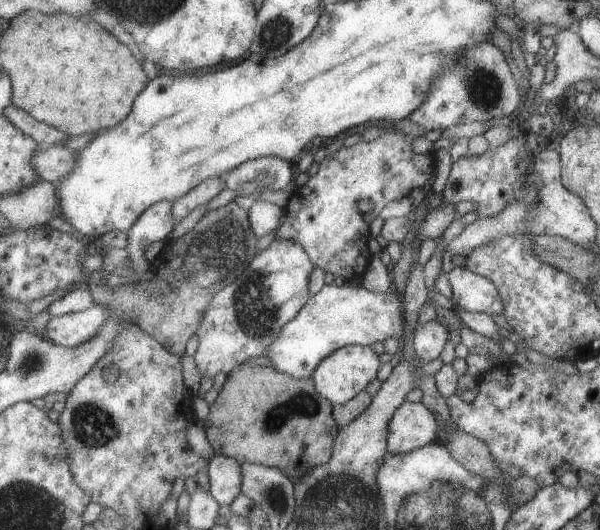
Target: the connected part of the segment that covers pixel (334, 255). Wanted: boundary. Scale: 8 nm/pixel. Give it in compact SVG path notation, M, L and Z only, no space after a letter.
M392 127L375 141L361 141L326 156L319 172L290 198L287 220L277 238L301 242L318 269L343 276L346 281L365 278L374 256L370 250L372 217L358 212L358 202L370 200L376 215L391 203L410 197L416 188L432 185L439 175L437 156L414 152L415 139Z

